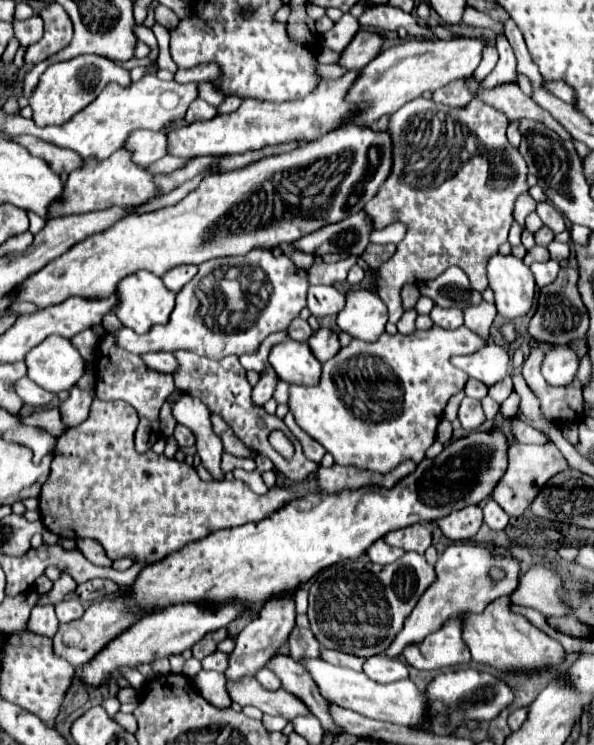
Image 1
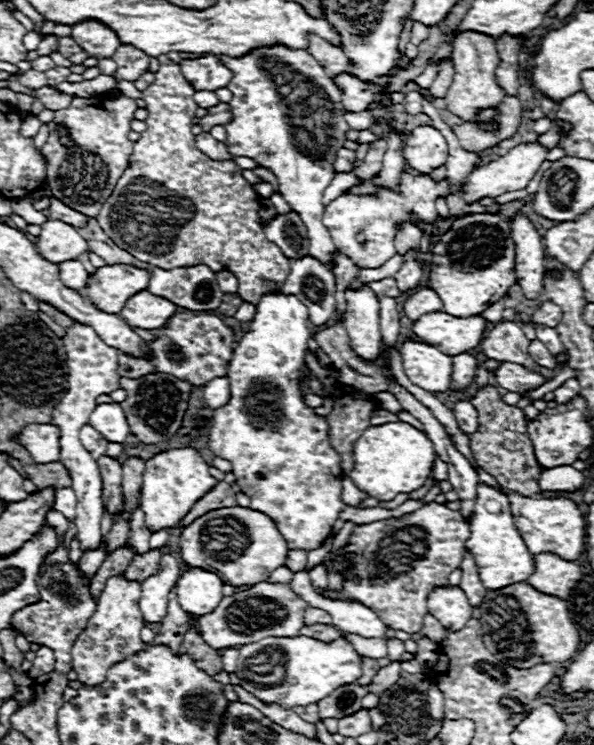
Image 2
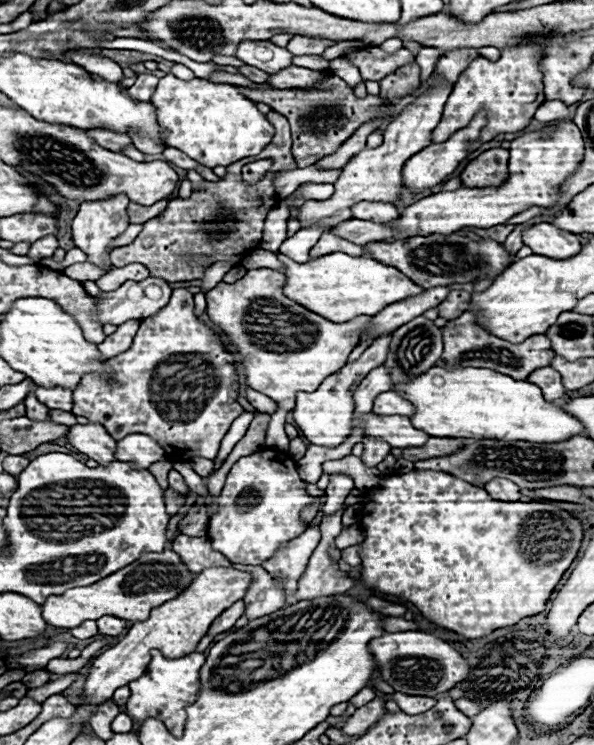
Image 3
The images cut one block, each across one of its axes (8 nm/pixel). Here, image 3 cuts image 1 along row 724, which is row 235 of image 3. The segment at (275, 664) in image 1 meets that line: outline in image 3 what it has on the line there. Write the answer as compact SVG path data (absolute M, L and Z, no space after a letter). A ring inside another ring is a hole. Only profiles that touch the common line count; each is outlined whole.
M324 232L318 240L318 244L310 250L310 258L318 258L322 254L332 254L332 252L346 252L350 256L362 256L362 246L348 242L340 236L334 236L332 232Z

